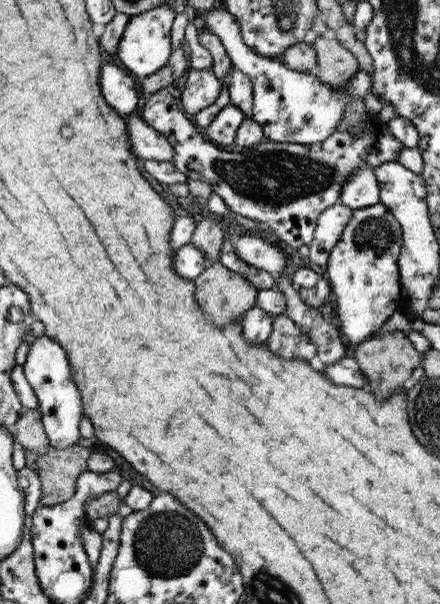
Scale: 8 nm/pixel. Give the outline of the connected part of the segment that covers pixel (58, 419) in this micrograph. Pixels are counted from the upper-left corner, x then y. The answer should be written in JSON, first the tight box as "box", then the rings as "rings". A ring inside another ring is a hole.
{"box":[23,335,85,450],"rings":[[[47,335],[37,337],[29,346],[29,353],[23,372],[28,384],[33,388],[39,403],[42,424],[48,436],[50,446],[65,450],[75,446],[81,438],[79,425],[85,417],[84,402],[77,383],[73,382],[72,366],[69,366],[68,351],[65,351],[56,339]]]}

